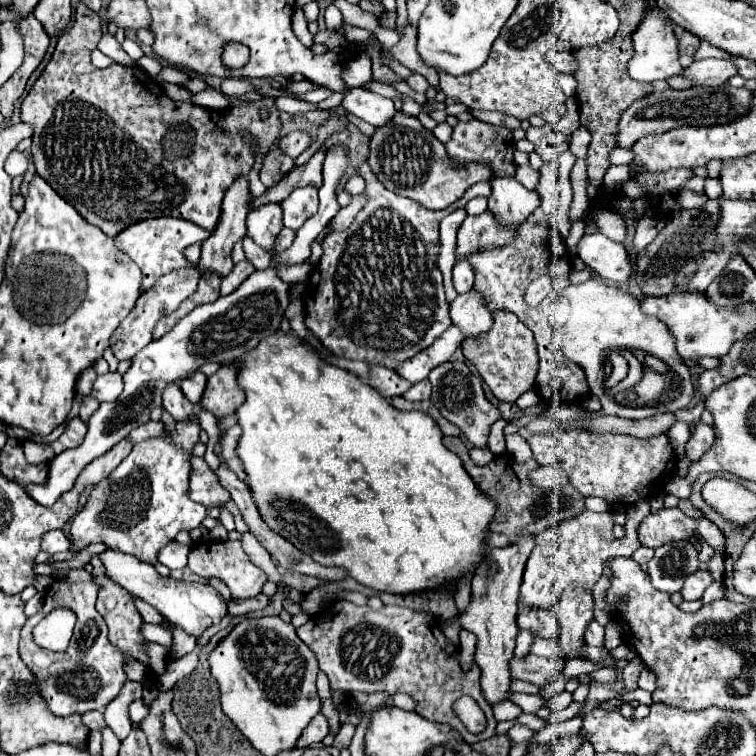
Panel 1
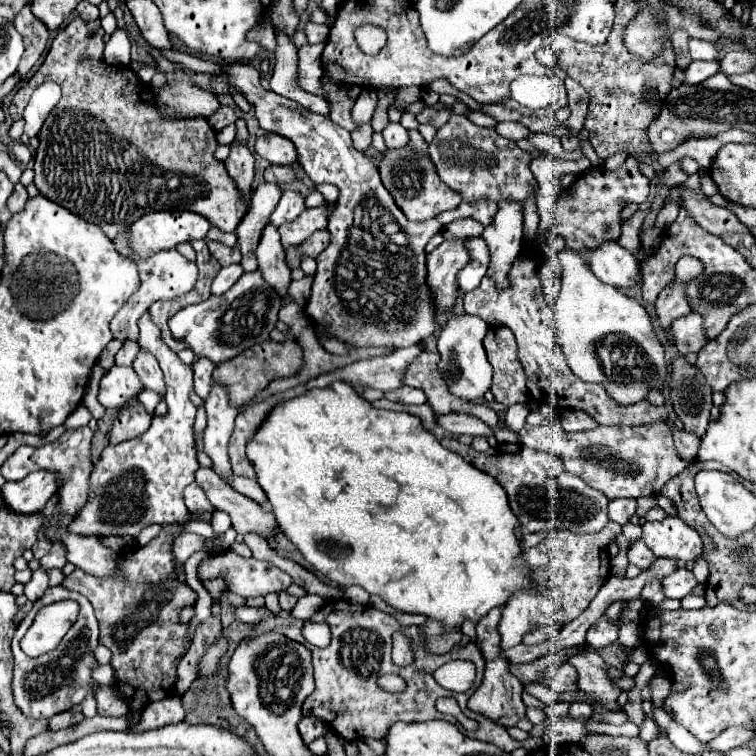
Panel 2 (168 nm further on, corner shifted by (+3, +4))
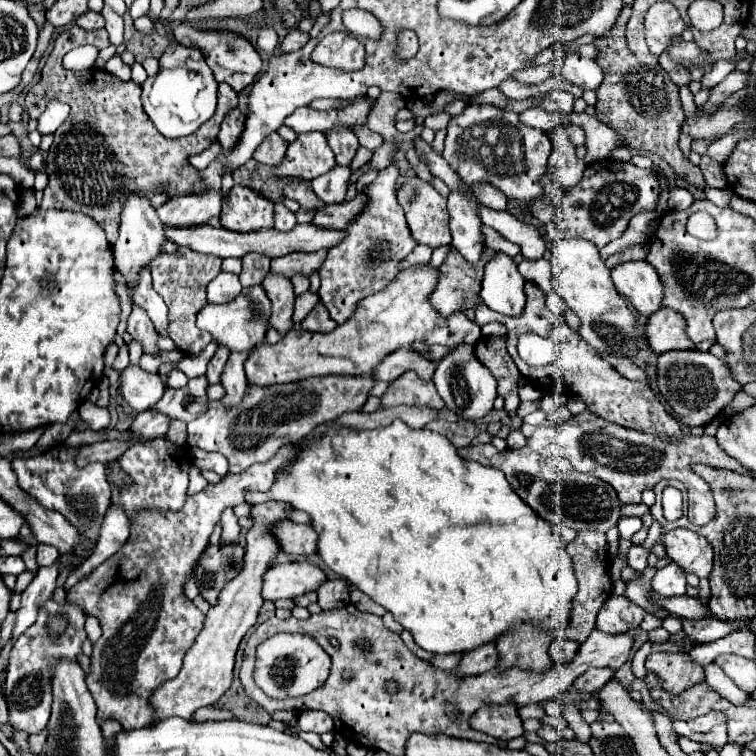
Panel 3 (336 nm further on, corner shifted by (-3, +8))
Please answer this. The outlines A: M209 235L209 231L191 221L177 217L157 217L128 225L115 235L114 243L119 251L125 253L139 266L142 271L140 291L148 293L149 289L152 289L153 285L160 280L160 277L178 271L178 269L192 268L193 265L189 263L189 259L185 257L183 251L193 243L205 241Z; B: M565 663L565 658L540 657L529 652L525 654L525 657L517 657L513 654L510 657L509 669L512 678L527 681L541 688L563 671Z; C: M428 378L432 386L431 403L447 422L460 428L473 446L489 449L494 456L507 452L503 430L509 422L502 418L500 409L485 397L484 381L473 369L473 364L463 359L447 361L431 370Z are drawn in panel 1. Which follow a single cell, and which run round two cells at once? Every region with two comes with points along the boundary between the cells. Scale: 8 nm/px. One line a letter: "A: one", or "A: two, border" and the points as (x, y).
A: one
B: one
C: two, border (501, 417), (490, 427), (488, 432), (488, 440), (486, 442), (489, 448)

